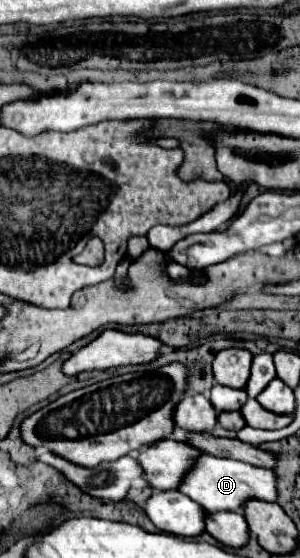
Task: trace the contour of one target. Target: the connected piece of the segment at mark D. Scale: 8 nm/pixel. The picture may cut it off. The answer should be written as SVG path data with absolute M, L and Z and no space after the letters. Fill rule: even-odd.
M204 454L200 458L200 462L188 472L184 482L180 484L180 492L194 498L194 502L204 506L208 512L216 512L216 510L242 512L244 502L248 502L248 498L260 498L264 502L276 502L278 480L276 480L274 470L256 468L256 466L240 462L240 460L216 458L216 456Z

